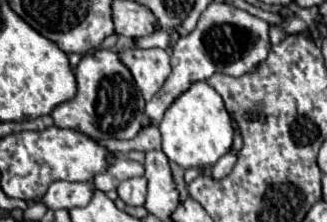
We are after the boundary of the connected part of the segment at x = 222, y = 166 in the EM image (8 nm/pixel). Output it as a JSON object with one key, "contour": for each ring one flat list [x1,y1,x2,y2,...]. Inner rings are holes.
{"contour":[[227,152,213,168,211,168,211,174,213,174,213,178,225,178,231,170,233,170,233,166,235,166,235,162,237,162,237,154,233,154,233,152]]}

